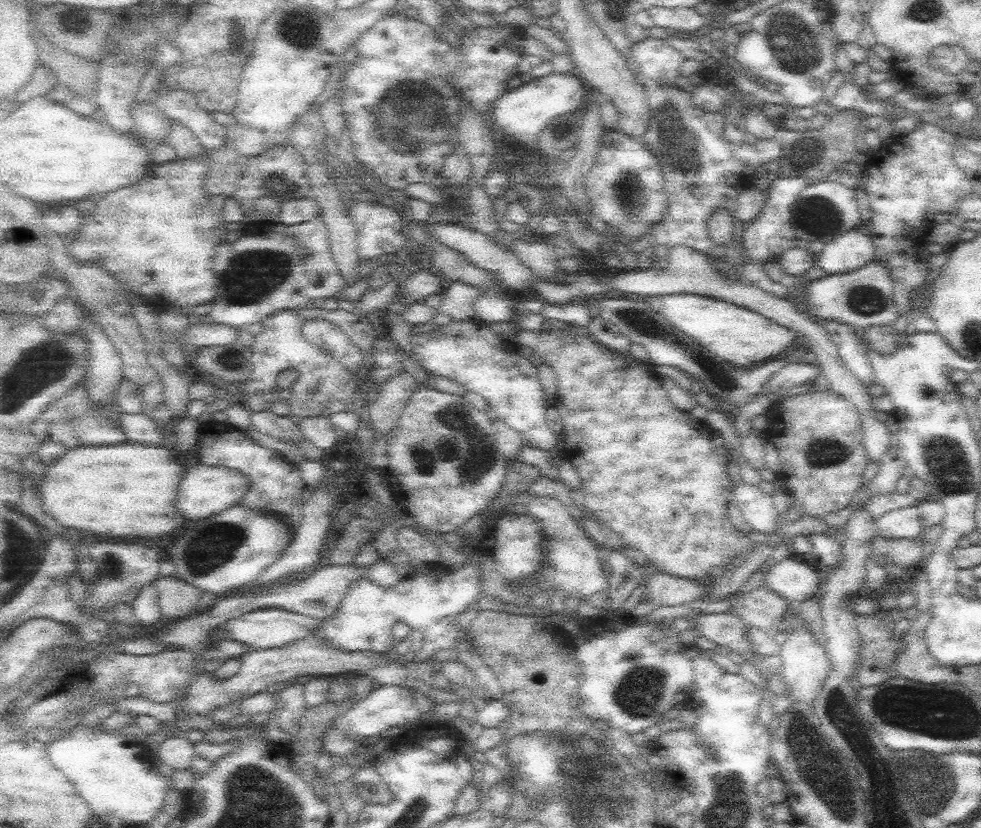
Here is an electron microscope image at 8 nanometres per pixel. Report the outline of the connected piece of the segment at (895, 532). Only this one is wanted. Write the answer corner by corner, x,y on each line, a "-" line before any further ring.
918,504
891,510
877,520
877,525
879,536
887,540
900,538
913,540
923,534

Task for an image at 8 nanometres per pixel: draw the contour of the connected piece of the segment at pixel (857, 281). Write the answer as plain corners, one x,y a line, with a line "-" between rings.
872,261
852,272
826,275
807,282
808,300
802,306
815,320
840,321
852,325
858,332
874,325
893,325
897,318
897,306
893,299
894,281
890,265

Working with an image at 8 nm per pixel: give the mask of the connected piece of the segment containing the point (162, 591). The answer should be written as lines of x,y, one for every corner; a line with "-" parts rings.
175,574
156,579
158,586
158,604
162,614
172,620
190,617
197,614
198,602
202,592
200,588
192,586
190,582
178,578

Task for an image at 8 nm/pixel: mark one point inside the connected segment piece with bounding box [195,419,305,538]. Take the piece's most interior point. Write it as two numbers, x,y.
275,485

